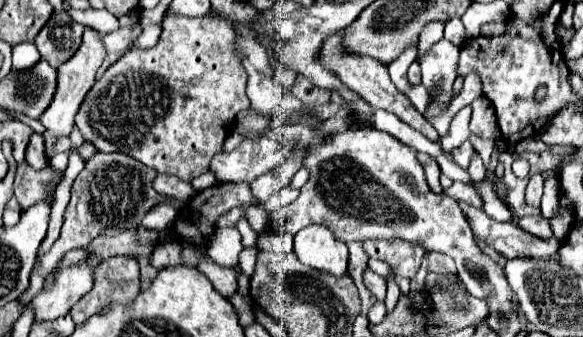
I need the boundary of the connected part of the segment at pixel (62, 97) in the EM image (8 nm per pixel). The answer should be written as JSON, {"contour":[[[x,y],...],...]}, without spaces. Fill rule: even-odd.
{"contour":[[[85,28],[83,44],[75,52],[75,56],[59,66],[59,92],[55,92],[55,100],[51,102],[51,108],[47,108],[47,112],[39,118],[39,122],[45,126],[43,140],[45,140],[45,156],[47,156],[47,160],[51,158],[55,140],[61,138],[61,136],[69,136],[71,134],[71,130],[75,126],[75,114],[79,112],[81,102],[85,100],[87,92],[95,84],[95,74],[97,74],[97,68],[101,66],[105,54],[107,54],[107,50],[105,50],[105,44],[101,40],[101,34],[97,30]]]}

